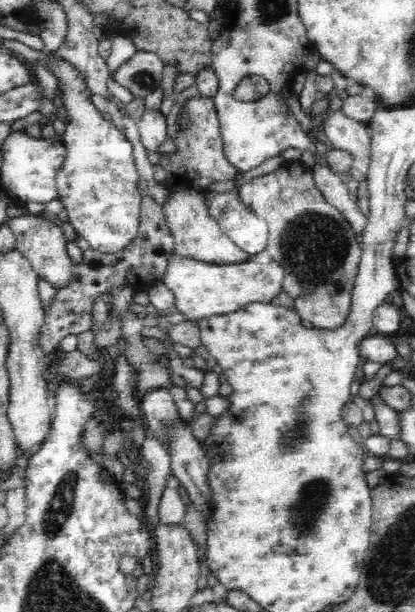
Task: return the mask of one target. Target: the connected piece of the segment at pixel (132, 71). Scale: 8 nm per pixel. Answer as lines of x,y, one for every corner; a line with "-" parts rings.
149,51
135,52
115,73
114,80
127,87
135,98
143,98
159,88
161,71
165,63
157,54

